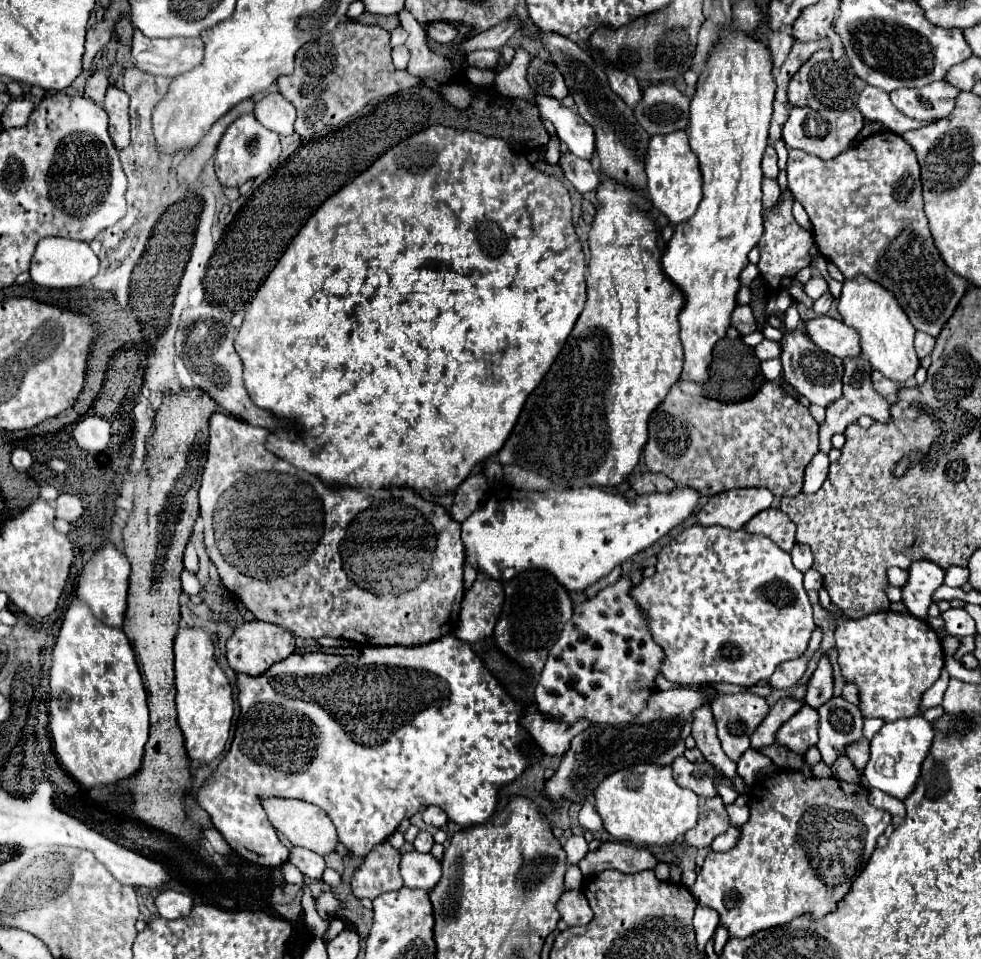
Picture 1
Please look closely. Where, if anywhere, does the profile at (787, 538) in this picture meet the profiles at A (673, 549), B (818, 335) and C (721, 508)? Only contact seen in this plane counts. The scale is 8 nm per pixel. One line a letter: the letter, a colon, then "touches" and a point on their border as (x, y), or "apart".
A: touches (767, 537)
B: apart
C: touches (756, 514)

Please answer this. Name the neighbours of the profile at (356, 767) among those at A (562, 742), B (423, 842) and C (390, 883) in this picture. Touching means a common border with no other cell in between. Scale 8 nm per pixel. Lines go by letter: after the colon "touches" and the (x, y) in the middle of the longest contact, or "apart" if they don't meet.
A: touches (529, 732)
B: apart
C: touches (374, 846)

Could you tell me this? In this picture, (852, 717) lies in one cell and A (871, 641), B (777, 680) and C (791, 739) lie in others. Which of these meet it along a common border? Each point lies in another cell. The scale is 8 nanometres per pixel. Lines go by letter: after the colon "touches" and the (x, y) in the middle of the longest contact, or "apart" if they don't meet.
A: touches (860, 712)
B: apart
C: touches (818, 726)

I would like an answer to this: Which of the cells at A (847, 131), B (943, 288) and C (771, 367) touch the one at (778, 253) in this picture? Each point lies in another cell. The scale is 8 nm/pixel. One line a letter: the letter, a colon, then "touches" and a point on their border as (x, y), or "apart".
A: apart
B: touches (812, 237)
C: apart

